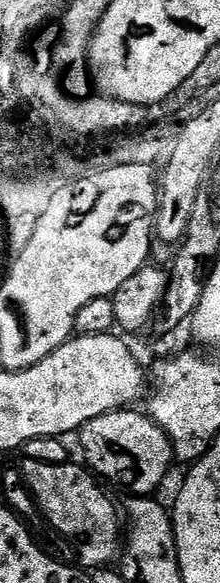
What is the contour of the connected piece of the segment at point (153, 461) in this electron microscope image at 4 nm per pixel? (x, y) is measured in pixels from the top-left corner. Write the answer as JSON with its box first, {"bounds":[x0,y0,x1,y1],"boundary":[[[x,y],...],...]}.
{"bounds":[80,410,172,497],"boundary":[[[119,410],[100,418],[92,418],[92,422],[80,429],[82,452],[86,455],[85,463],[103,481],[111,480],[112,483],[134,492],[130,494],[135,497],[150,496],[165,482],[166,475],[170,472],[172,445],[164,429],[154,423],[149,415],[142,413],[141,416],[134,411]]]}

